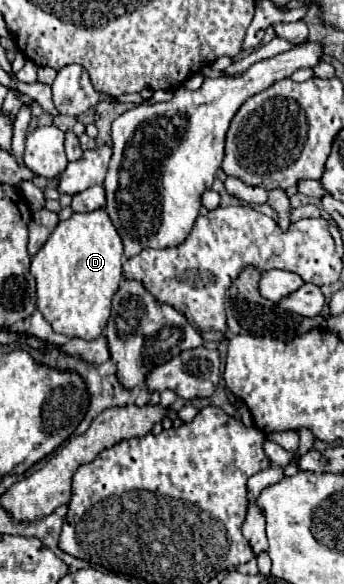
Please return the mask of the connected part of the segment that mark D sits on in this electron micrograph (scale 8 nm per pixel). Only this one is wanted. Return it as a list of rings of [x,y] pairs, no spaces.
[[[103,208],[73,214],[69,220],[57,224],[31,260],[31,274],[37,280],[37,310],[55,332],[85,340],[101,336],[109,320],[113,294],[123,278],[121,258],[123,242]]]

